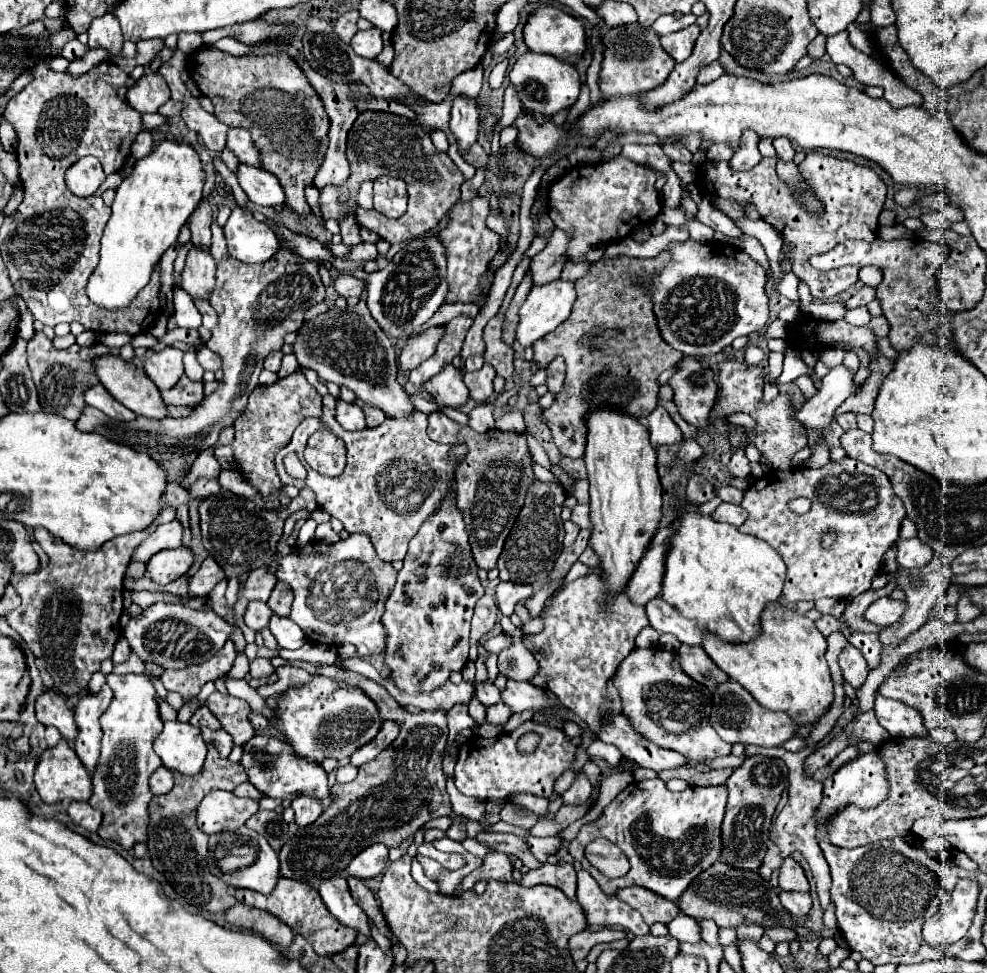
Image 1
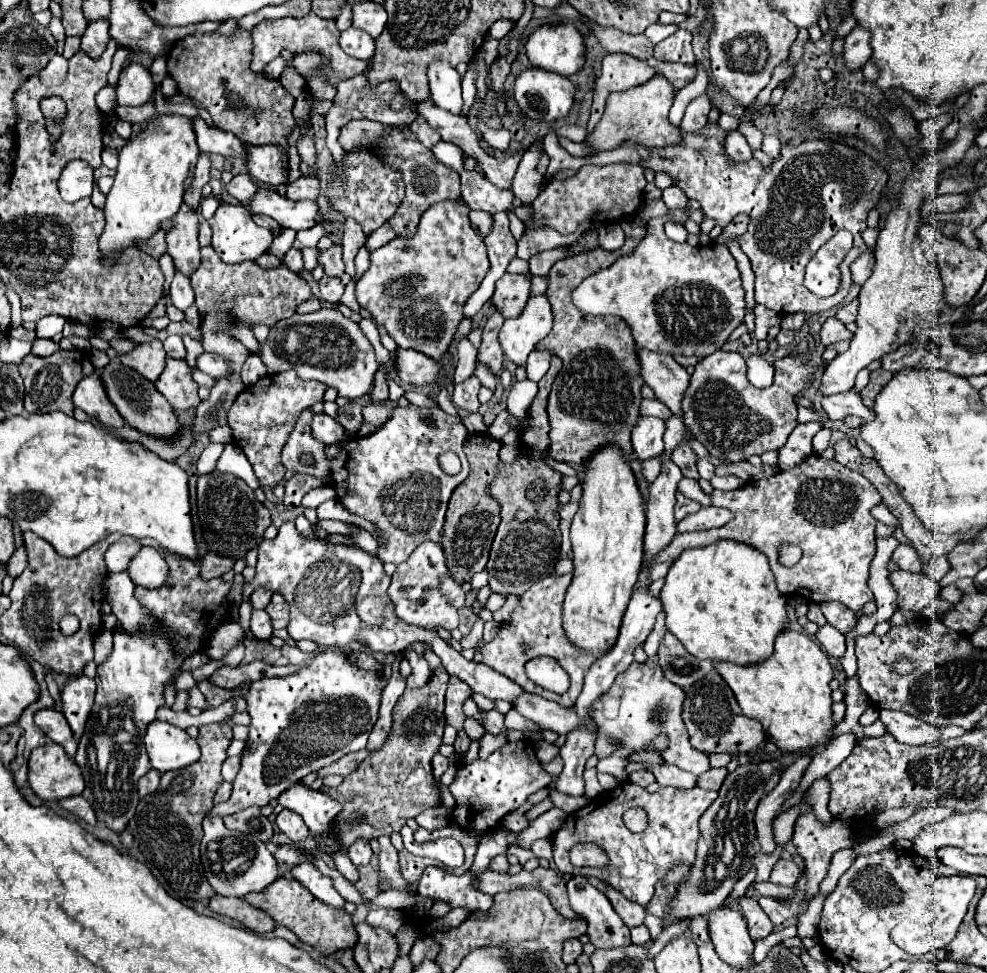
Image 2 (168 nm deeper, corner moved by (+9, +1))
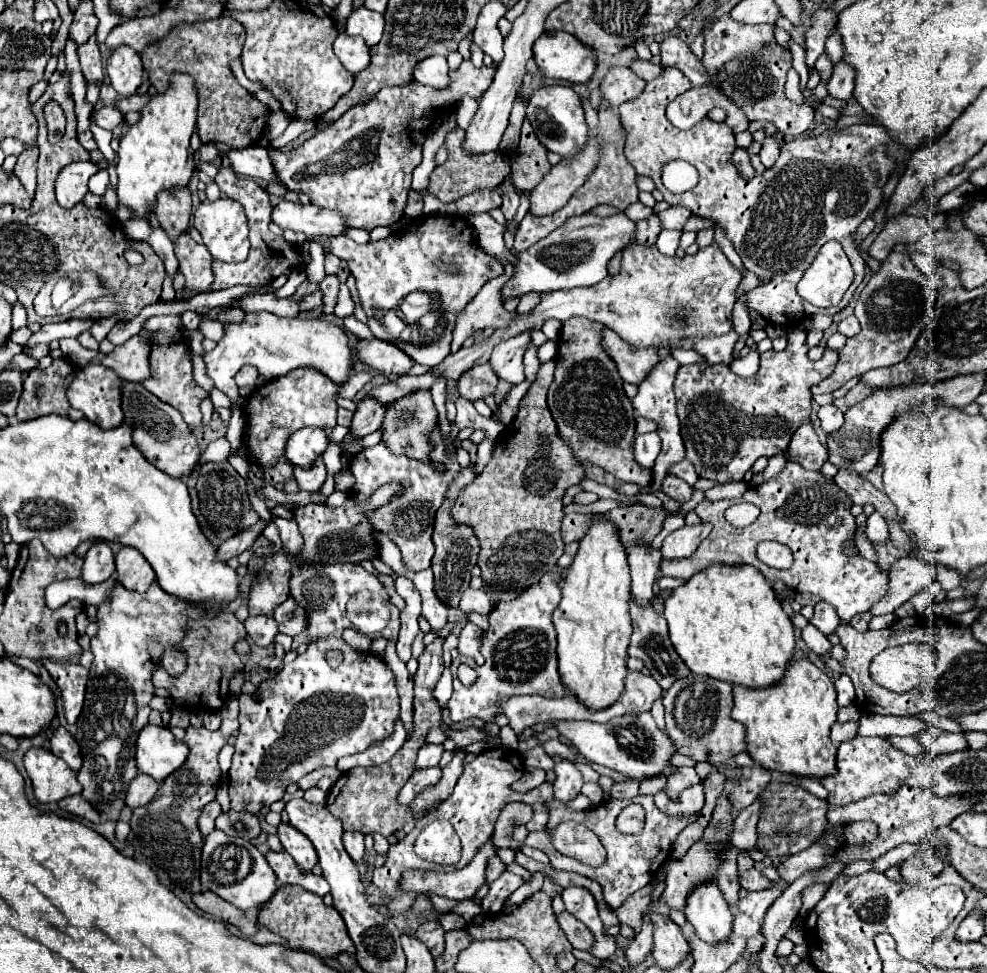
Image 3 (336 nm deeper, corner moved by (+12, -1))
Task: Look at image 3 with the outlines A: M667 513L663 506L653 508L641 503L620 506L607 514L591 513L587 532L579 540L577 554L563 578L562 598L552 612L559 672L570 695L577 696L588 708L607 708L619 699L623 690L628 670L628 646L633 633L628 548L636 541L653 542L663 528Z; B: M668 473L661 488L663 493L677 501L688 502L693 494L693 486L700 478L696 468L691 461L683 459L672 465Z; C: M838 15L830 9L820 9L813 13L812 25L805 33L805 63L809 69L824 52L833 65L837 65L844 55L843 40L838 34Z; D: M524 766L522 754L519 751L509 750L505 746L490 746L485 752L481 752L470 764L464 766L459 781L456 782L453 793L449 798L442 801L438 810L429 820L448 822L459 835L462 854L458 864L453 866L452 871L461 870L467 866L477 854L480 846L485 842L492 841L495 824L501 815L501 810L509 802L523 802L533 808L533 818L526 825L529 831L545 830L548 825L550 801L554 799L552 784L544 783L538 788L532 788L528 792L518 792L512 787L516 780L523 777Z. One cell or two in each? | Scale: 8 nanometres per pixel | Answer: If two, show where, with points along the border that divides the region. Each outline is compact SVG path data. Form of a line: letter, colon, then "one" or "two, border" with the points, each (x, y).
A: two, border (607, 514), (618, 528), (620, 541), (627, 549)
B: two, border (669, 474), (676, 474), (692, 487)
C: two, border (836, 24), (824, 40), (824, 51)
D: one

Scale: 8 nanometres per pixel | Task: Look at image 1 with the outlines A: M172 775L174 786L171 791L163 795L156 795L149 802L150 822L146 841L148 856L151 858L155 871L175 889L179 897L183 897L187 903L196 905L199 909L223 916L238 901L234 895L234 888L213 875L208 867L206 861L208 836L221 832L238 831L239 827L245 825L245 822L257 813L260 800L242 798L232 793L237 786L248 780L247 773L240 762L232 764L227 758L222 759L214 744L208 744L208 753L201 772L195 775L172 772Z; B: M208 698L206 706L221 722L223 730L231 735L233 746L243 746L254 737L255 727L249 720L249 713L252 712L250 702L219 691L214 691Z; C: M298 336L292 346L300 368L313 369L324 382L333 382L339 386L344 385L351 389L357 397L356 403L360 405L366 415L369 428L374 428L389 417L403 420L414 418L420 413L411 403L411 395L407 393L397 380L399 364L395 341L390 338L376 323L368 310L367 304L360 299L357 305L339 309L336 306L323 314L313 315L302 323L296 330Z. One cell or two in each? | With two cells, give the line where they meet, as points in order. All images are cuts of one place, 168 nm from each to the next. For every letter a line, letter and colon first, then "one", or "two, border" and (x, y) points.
A: two, border (231, 792), (222, 789), (211, 790), (196, 806), (196, 825), (207, 836)
B: one
C: two, border (357, 400), (377, 406), (386, 415)

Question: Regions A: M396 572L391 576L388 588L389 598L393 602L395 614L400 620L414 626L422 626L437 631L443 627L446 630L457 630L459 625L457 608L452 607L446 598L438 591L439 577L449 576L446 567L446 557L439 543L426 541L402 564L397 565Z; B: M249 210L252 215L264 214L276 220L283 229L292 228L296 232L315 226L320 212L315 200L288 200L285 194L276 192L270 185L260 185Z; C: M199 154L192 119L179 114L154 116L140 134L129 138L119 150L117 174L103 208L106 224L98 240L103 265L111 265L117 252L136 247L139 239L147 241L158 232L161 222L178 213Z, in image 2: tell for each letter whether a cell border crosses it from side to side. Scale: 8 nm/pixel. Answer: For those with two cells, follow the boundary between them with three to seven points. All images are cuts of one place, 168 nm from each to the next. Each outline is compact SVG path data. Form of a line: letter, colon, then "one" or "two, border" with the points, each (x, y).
A: one
B: one
C: one

